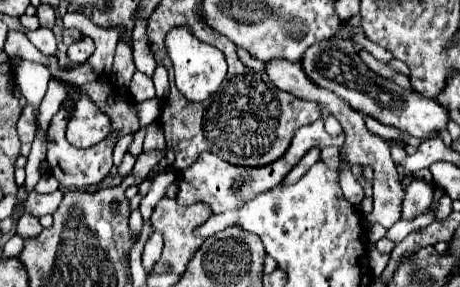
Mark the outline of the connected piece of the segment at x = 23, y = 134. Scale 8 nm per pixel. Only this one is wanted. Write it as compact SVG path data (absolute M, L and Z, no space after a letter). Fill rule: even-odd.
M30 105L22 109L20 121L18 121L18 135L22 143L30 143L34 137L34 109Z

